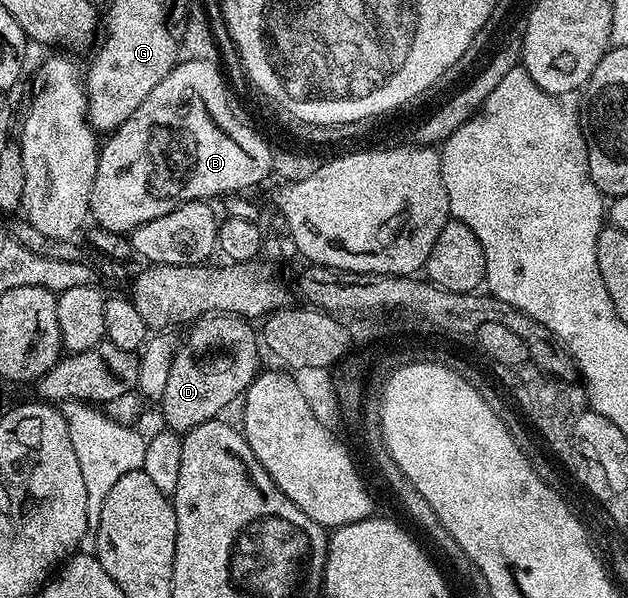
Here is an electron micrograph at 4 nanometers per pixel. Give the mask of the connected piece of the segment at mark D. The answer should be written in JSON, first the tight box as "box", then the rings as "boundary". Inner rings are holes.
{"box":[158,315,261,433],"boundary":[[[205,315],[187,328],[188,336],[179,340],[174,361],[170,365],[170,377],[166,377],[166,393],[158,400],[158,407],[164,414],[163,426],[167,430],[186,433],[206,421],[223,416],[232,402],[239,400],[258,374],[261,344],[253,324],[237,315]]]}

